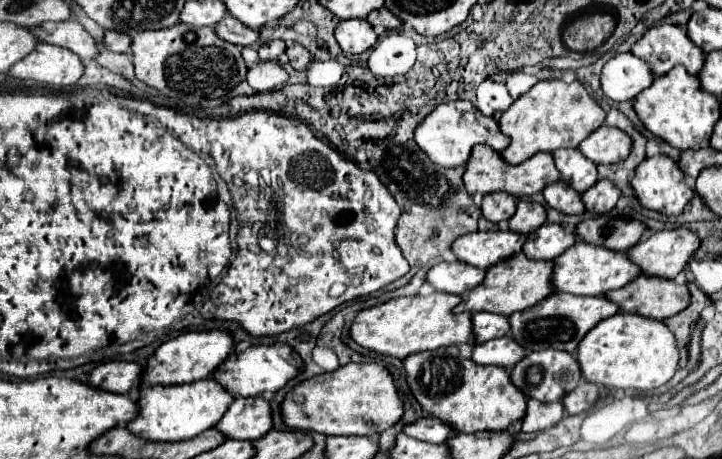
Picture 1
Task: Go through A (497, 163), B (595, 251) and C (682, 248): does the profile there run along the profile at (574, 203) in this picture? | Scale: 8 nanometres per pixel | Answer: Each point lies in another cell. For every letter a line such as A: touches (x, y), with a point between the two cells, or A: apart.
A: touches (551, 183)
B: apart
C: apart

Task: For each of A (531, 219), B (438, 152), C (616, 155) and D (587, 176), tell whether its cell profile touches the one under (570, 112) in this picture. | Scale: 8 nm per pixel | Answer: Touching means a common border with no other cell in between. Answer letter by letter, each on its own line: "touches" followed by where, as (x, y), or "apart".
A: apart
B: touches (503, 134)
C: touches (589, 134)
D: touches (565, 147)

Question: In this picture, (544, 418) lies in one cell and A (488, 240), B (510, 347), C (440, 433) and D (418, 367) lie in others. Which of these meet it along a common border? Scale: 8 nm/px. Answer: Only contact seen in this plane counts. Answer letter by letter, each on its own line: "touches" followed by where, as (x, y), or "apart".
A: apart
B: apart
C: apart
D: touches (525, 409)

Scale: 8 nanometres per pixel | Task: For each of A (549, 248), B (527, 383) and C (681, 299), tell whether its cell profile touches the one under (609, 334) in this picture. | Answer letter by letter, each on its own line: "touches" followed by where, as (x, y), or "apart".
A: apart
B: touches (579, 366)
C: touches (641, 314)

